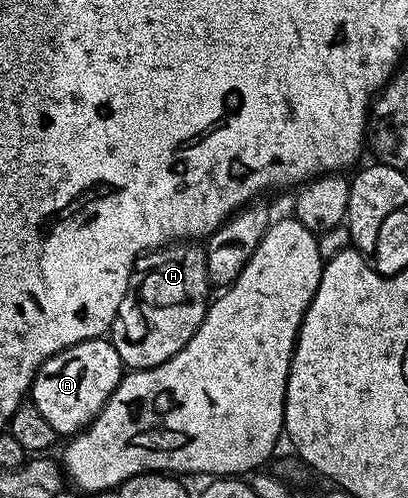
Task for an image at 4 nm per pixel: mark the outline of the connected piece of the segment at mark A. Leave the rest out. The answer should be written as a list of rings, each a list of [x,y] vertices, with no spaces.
[[[100,337],[81,341],[53,357],[49,357],[39,367],[35,380],[31,383],[30,402],[53,425],[56,436],[78,435],[101,413],[111,394],[122,381],[125,368],[117,349],[113,349],[110,338]]]

